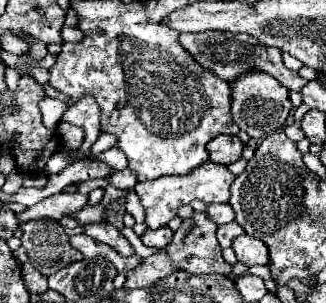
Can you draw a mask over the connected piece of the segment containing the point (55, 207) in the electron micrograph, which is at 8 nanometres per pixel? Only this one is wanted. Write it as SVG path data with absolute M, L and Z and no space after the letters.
M74 192L74 194L54 194L30 208L26 208L24 212L18 212L16 218L20 224L36 220L36 218L52 218L52 220L60 220L62 216L70 216L74 212L78 212L80 208L84 208L84 204L88 204L88 196Z

